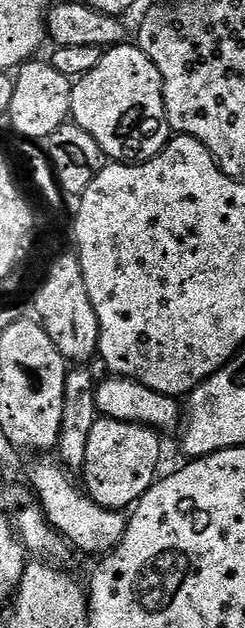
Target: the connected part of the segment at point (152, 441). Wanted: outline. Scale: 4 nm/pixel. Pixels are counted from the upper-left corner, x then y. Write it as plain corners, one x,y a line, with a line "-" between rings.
97,417
86,444
82,486
89,498
107,510
127,511
157,482
161,435
148,426

